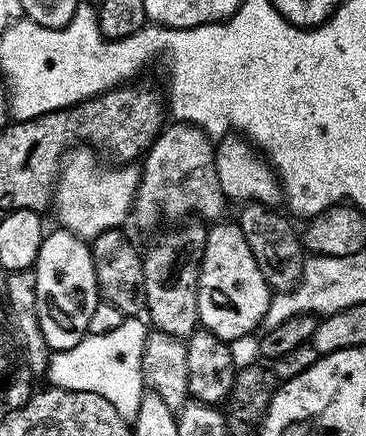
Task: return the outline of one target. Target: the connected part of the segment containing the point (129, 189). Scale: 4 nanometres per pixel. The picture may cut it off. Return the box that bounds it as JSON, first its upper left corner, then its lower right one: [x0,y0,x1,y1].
[54,145,141,241]

